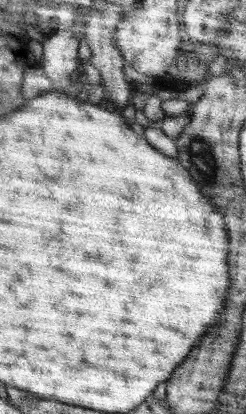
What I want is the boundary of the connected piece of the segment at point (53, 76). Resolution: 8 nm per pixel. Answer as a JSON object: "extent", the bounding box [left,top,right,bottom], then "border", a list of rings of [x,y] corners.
{"extent":[40,17,84,93],"border":[[[77,17],[69,28],[54,28],[53,33],[45,37],[42,42],[43,56],[40,62],[45,76],[50,78],[53,84],[53,89],[56,91],[66,93],[72,86],[71,73],[76,72],[77,66],[79,66],[80,59],[77,56],[77,50],[79,48],[79,38],[84,34],[83,19]]]}

